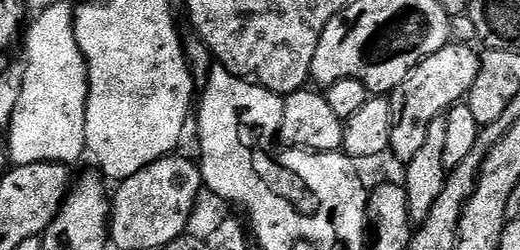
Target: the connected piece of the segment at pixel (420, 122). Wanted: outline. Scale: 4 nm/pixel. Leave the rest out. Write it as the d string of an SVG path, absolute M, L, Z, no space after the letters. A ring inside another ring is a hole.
M452 40L440 52L432 52L407 76L400 87L402 103L399 101L394 115L394 127L392 128L392 140L390 141L389 153L395 154L402 164L412 160L416 152L424 144L428 136L428 124L432 120L443 117L450 107L459 101L461 96L469 95L472 84L478 75L480 61L479 51L474 51L470 46L461 46L458 40Z

